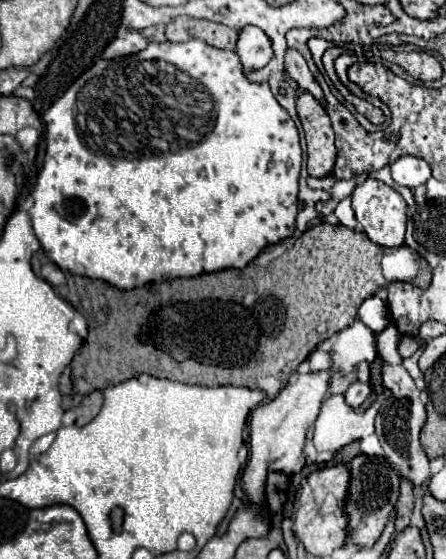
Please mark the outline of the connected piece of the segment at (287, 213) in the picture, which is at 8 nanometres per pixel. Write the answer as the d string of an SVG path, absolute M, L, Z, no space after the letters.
M191 39L191 41L185 41L185 43L171 43L171 41L163 41L163 43L149 43L143 51L131 55L131 57L123 57L123 59L117 59L113 63L109 61L97 61L91 69L87 69L67 91L61 99L57 99L49 111L43 115L43 121L45 121L45 141L47 141L47 155L45 155L45 165L41 169L36 185L31 193L34 203L29 211L31 215L31 223L33 223L33 231L37 235L37 239L41 241L41 247L43 251L47 253L47 257L57 263L61 269L67 269L71 273L79 273L79 275L87 275L91 279L101 279L101 281L107 281L119 289L135 289L135 287L141 287L145 283L151 283L151 281L169 281L169 279L177 279L177 277L195 277L195 275L201 275L201 273L213 273L213 271L221 271L221 269L229 269L229 267L235 267L235 269L243 269L247 263L251 263L265 247L269 245L275 245L287 237L291 237L295 233L295 215L299 211L299 203L297 203L297 191L299 191L299 173L301 173L301 145L299 145L299 131L295 127L295 121L291 119L291 115L277 103L277 99L273 97L271 93L271 87L269 83L251 83L245 73L243 73L243 65L237 57L235 51L223 51L223 49L217 49L201 39Z

